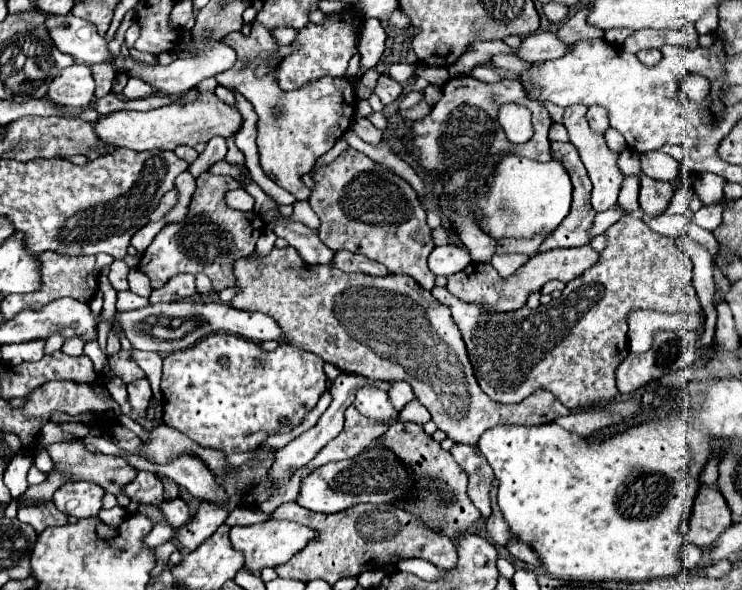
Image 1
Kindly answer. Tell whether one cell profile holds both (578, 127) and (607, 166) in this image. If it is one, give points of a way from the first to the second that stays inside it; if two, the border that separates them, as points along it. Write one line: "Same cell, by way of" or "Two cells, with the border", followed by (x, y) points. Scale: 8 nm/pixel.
Same cell, by way of (590, 149)

